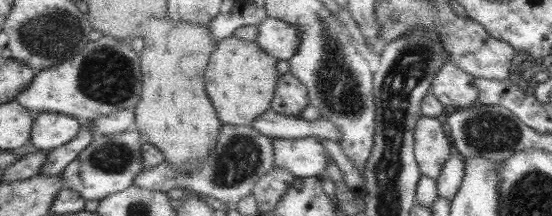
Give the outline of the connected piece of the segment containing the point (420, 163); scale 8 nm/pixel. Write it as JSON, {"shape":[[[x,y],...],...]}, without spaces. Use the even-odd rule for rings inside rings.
{"shape":[[[436,117],[420,118],[413,128],[414,160],[421,174],[437,179],[441,168],[450,156],[451,142],[443,134],[441,123]]]}

